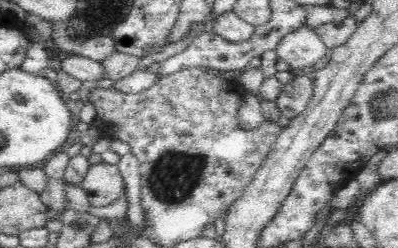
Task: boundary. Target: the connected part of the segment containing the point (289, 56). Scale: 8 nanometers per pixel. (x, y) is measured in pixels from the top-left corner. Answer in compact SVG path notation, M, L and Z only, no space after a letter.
M303 26L288 33L275 50L278 59L288 63L291 71L296 71L315 65L329 49L314 29Z

